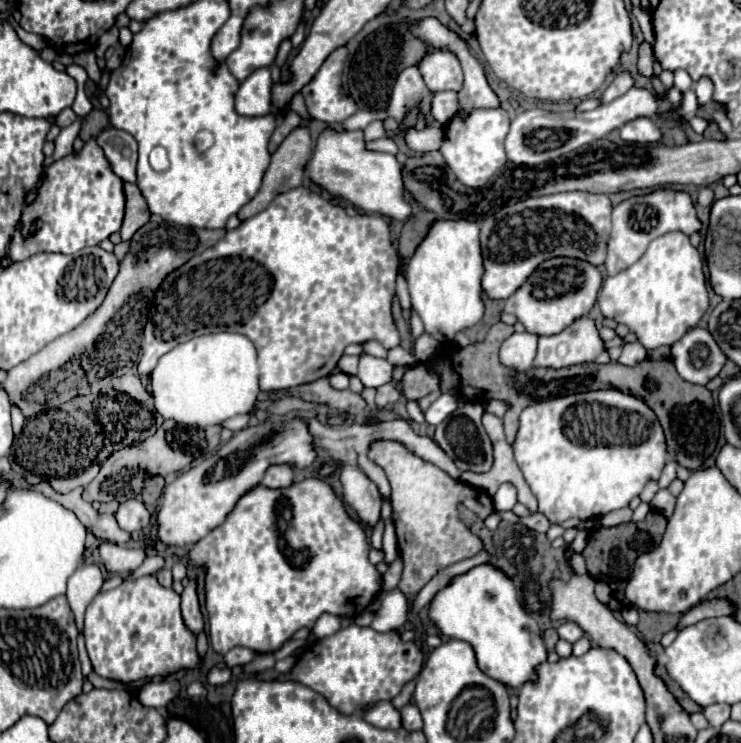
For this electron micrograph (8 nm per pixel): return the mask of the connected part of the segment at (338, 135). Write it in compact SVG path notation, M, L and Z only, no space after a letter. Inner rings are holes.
M326 128L318 138L308 172L314 184L324 186L332 196L342 196L364 212L378 212L394 220L406 220L412 214L412 204L404 196L400 162L392 154L368 152L362 130L336 132Z

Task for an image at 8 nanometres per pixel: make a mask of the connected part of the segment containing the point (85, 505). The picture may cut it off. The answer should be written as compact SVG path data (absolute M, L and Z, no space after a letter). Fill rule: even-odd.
M36 484L32 486L40 492L44 492L46 496L58 500L60 504L64 504L68 510L76 512L78 520L86 526L88 532L92 532L98 540L106 540L106 542L114 542L114 544L126 544L130 540L130 534L120 530L114 514L104 514L98 512L90 502L82 500L82 492L74 490L70 494L56 494L48 484Z

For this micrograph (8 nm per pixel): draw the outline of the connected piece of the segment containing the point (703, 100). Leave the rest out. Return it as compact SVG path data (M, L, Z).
M702 78L700 82L694 84L694 94L696 94L698 106L708 104L712 98L712 82L708 82L708 78Z

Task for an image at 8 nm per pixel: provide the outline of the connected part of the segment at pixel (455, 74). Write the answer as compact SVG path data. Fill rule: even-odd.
M432 50L426 54L420 62L420 74L426 82L426 86L432 92L442 92L442 90L452 90L460 92L464 74L460 68L460 60L456 58L454 52L440 52Z

